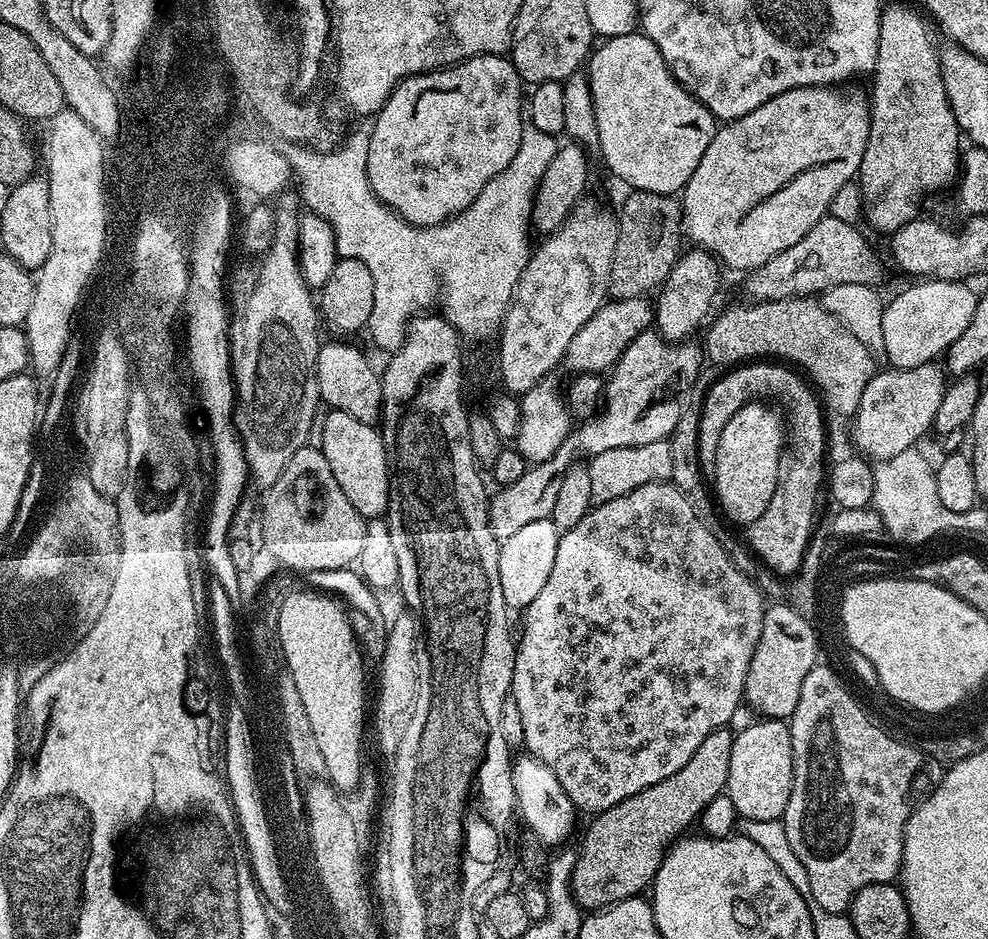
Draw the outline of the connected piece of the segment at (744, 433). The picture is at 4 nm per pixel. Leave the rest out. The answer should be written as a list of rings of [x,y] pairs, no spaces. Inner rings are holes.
[[[753,402],[742,406],[738,414],[734,414],[730,422],[726,422],[718,438],[714,500],[719,511],[721,508],[734,523],[741,526],[753,524],[758,518],[762,518],[780,481],[785,451],[785,417],[768,402]]]

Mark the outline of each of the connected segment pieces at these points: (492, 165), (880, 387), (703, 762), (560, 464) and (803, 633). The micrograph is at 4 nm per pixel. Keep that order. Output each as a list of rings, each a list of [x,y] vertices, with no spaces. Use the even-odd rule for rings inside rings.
[[[504,54],[475,56],[460,64],[453,64],[451,68],[437,68],[435,72],[420,72],[416,76],[406,77],[376,113],[374,117],[376,125],[370,128],[366,170],[374,194],[378,194],[382,203],[394,208],[406,222],[421,226],[445,224],[447,220],[452,219],[462,210],[466,210],[466,206],[470,206],[474,202],[474,198],[478,198],[478,194],[482,194],[482,186],[486,186],[486,182],[490,182],[490,178],[502,174],[502,170],[506,170],[506,166],[510,166],[514,154],[518,154],[518,146],[522,142],[522,130],[526,123],[526,116],[522,111],[522,96],[520,100],[520,88],[522,89],[520,75],[517,74],[511,59]]]
[[[936,362],[887,371],[877,371],[866,390],[862,390],[862,402],[858,402],[858,410],[851,421],[852,436],[861,448],[857,449],[876,462],[889,460],[894,454],[902,454],[902,450],[917,447],[921,443],[919,440],[933,431],[932,423],[946,387],[945,369]]]
[[[725,726],[714,730],[714,734],[709,734],[702,746],[698,746],[698,750],[694,754],[694,758],[690,758],[690,762],[686,762],[686,766],[682,766],[682,770],[678,770],[678,774],[670,774],[670,778],[662,778],[662,782],[654,782],[654,786],[650,786],[646,790],[642,790],[638,794],[634,794],[630,798],[626,798],[622,802],[618,802],[618,806],[610,806],[610,810],[605,812],[597,812],[591,817],[592,820],[588,824],[588,829],[584,832],[584,837],[580,840],[580,848],[576,852],[576,866],[572,875],[572,896],[584,910],[599,910],[609,908],[611,904],[617,904],[623,900],[629,900],[632,896],[639,896],[651,885],[656,879],[658,870],[662,866],[664,857],[669,848],[685,835],[684,832],[691,824],[695,825],[700,819],[700,815],[706,810],[706,806],[716,796],[725,795],[728,786],[728,775],[730,774],[730,750],[734,750],[734,732],[731,727]]]
[[[655,330],[643,332],[630,342],[628,349],[610,369],[598,415],[573,427],[550,459],[532,464],[518,482],[503,485],[500,493],[491,497],[488,521],[492,523],[492,532],[497,540],[510,538],[510,534],[522,530],[522,526],[529,522],[549,519],[558,490],[562,487],[562,478],[573,464],[603,454],[606,450],[645,446],[671,437],[674,426],[678,426],[682,408],[680,399],[700,376],[702,348],[699,343],[692,343],[696,342],[669,342]]]
[[[787,602],[765,607],[762,634],[754,658],[750,658],[744,686],[744,700],[752,703],[761,717],[787,721],[794,714],[802,682],[806,682],[806,674],[818,662],[820,644],[816,641],[817,629],[812,629],[812,625],[811,619],[798,614]]]

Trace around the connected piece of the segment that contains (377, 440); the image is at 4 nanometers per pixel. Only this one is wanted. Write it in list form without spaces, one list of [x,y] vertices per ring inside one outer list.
[[[345,412],[327,413],[324,429],[320,432],[318,447],[324,453],[326,462],[330,462],[330,470],[342,486],[342,494],[350,498],[350,506],[359,516],[365,518],[383,517],[388,510],[388,455],[384,449],[384,437],[373,425],[358,422]]]

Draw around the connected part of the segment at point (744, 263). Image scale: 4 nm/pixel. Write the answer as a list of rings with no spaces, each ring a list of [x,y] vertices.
[[[836,86],[786,90],[770,102],[762,102],[758,110],[721,123],[682,193],[687,243],[689,240],[689,245],[709,252],[725,269],[737,268],[744,274],[770,262],[794,242],[802,242],[816,223],[829,215],[828,207],[838,189],[857,179],[862,154],[866,154],[869,101],[844,91],[848,90]]]

